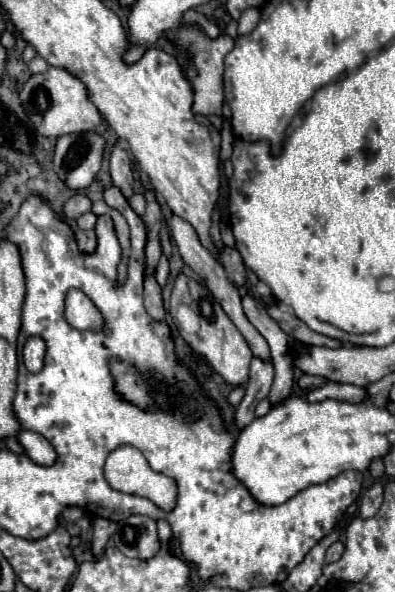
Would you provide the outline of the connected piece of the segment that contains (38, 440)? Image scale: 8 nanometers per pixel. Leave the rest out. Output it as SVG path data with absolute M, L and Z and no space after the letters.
M21 431L17 439L37 465L53 465L57 461L57 451L43 435L35 431Z

